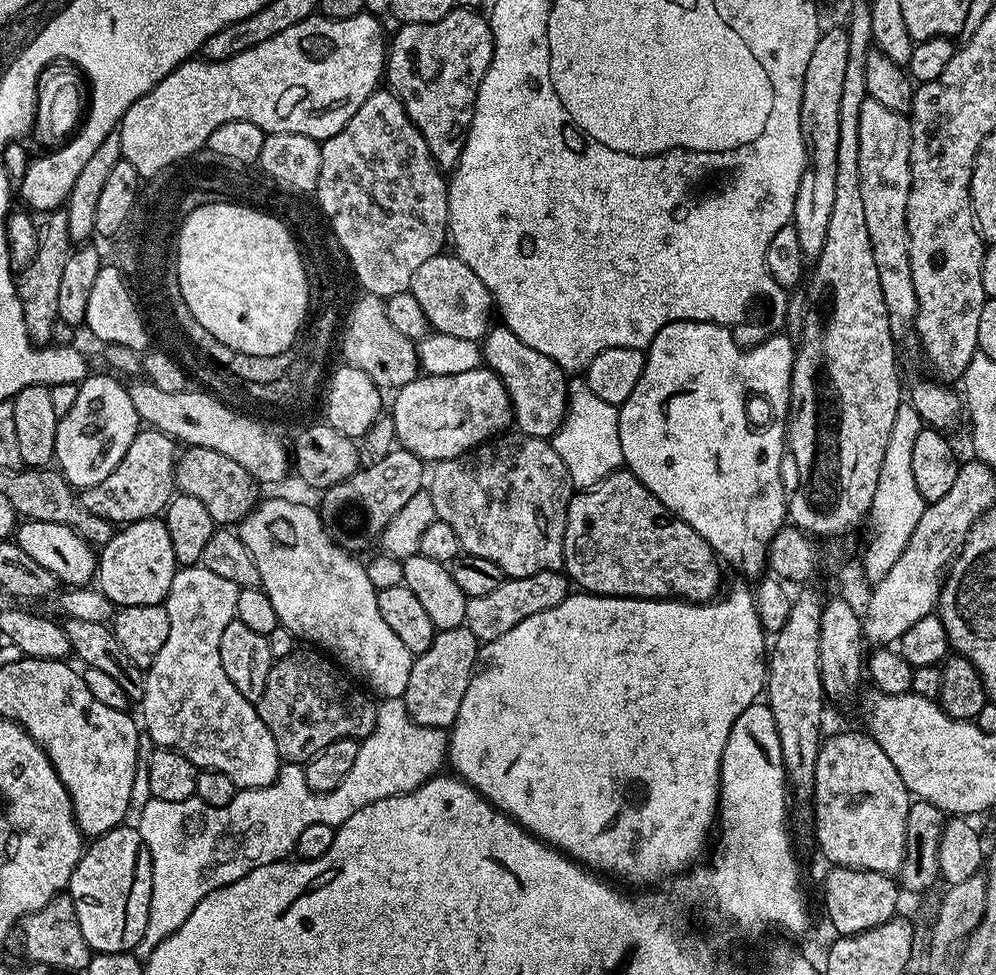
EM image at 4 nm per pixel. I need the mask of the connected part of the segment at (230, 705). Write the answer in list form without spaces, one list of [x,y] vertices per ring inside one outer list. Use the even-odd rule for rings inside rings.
[[[184,566],[176,571],[174,582],[170,582],[168,598],[163,603],[166,614],[170,614],[170,635],[166,638],[162,650],[158,650],[158,658],[154,658],[154,662],[144,673],[144,699],[142,701],[144,724],[142,720],[142,728],[143,731],[148,732],[155,747],[169,748],[186,758],[190,758],[190,762],[194,762],[194,766],[198,770],[206,768],[218,770],[222,774],[226,774],[226,778],[234,781],[237,789],[243,790],[246,788],[265,788],[270,786],[270,782],[274,782],[274,778],[280,773],[282,761],[278,754],[278,746],[274,746],[274,737],[270,734],[270,730],[266,730],[266,722],[262,722],[255,703],[242,698],[242,694],[238,694],[238,686],[234,686],[234,682],[230,682],[230,678],[226,678],[226,670],[222,670],[222,654],[220,653],[222,630],[226,630],[226,626],[230,626],[230,622],[236,619],[236,607],[238,606],[240,589],[234,582],[229,582],[228,579],[221,578],[220,575],[199,566]]]

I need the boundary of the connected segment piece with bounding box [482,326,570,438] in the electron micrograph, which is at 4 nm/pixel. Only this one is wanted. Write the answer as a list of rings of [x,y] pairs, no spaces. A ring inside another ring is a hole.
[[[492,326],[488,329],[487,336],[482,341],[483,363],[494,373],[506,386],[508,397],[512,402],[512,419],[515,427],[526,436],[542,436],[551,438],[556,431],[564,425],[564,419],[568,417],[568,381],[569,373],[563,372],[553,360],[546,358],[546,354],[538,354],[518,334],[514,334],[509,328]]]

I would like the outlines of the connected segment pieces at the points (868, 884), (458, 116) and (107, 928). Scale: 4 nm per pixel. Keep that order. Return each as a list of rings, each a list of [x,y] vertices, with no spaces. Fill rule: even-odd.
[[[833,867],[831,871],[824,880],[824,912],[837,937],[857,936],[897,915],[902,892],[893,877],[857,868]]]
[[[453,7],[446,18],[429,24],[400,24],[386,52],[386,84],[418,126],[441,170],[455,169],[462,158],[482,78],[492,61],[494,38],[487,15]]]
[[[128,827],[111,828],[106,834],[95,837],[80,855],[78,866],[66,889],[66,894],[74,902],[74,911],[78,914],[78,926],[82,926],[82,938],[86,938],[93,953],[132,952],[146,930],[152,889],[152,859],[139,827]]]

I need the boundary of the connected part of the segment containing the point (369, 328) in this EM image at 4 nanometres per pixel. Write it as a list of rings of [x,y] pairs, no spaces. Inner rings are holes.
[[[371,294],[361,295],[361,300],[348,312],[348,325],[344,328],[344,356],[351,367],[362,370],[381,389],[399,390],[421,375],[416,344],[390,322],[384,300]]]

